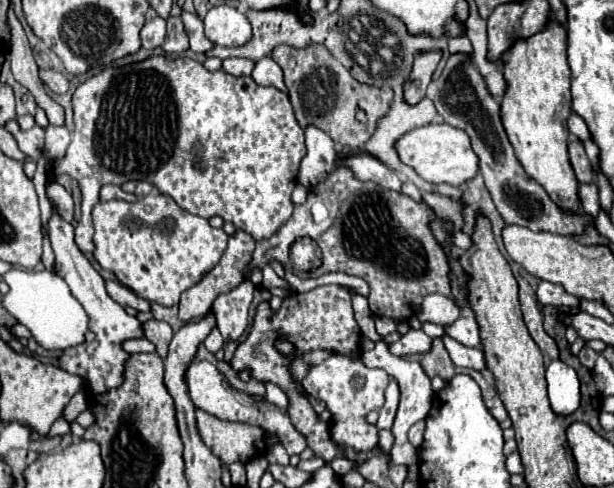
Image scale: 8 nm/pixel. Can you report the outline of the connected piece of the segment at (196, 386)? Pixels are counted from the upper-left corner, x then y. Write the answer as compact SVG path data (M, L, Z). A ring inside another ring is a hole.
M193 360L189 366L187 366L187 372L185 372L185 382L187 382L187 388L189 388L189 398L193 400L195 408L201 408L203 412L207 414L213 414L221 420L231 420L231 422L245 422L245 424L255 424L255 426L261 426L263 430L275 434L281 444L285 446L285 450L289 454L301 454L305 448L307 448L307 440L301 432L297 432L291 424L291 418L285 410L279 410L275 404L269 404L267 400L253 400L253 396L233 388L227 378L211 364L211 362L199 362L199 360Z

